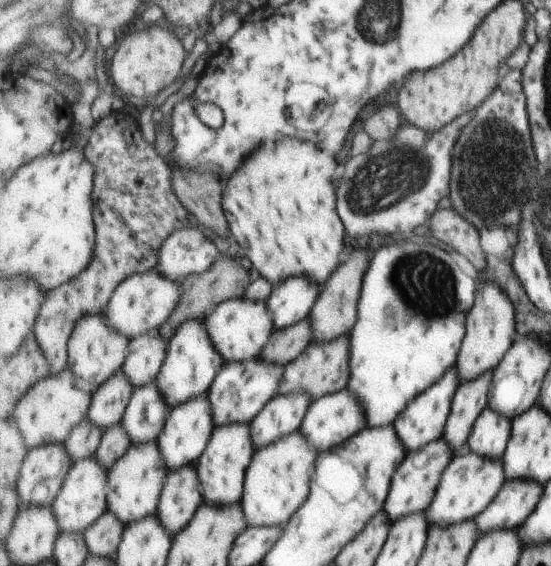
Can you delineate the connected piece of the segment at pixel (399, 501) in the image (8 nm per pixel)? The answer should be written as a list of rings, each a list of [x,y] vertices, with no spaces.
[[[443,435],[433,443],[426,445],[417,451],[408,452],[404,463],[396,471],[392,481],[392,489],[389,492],[388,500],[384,509],[395,523],[402,517],[421,513],[429,509],[429,506],[436,499],[437,490],[444,477],[444,471],[448,465],[457,457],[454,447],[443,437]]]

